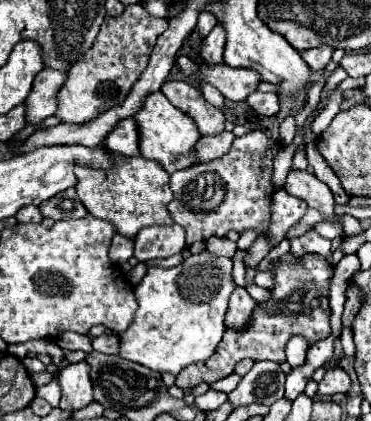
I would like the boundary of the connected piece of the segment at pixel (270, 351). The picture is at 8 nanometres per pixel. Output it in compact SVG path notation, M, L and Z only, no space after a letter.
M290 252L270 262L270 272L274 272L274 288L270 288L270 298L258 302L250 324L236 332L234 328L226 328L222 342L216 352L200 364L192 364L184 368L176 376L176 386L190 392L200 382L214 384L234 372L234 366L244 360L272 360L284 362L284 346L290 336L302 334L310 344L326 338L330 334L330 308L328 308L328 280L332 278L332 264L324 256L304 254L302 258L292 256Z

